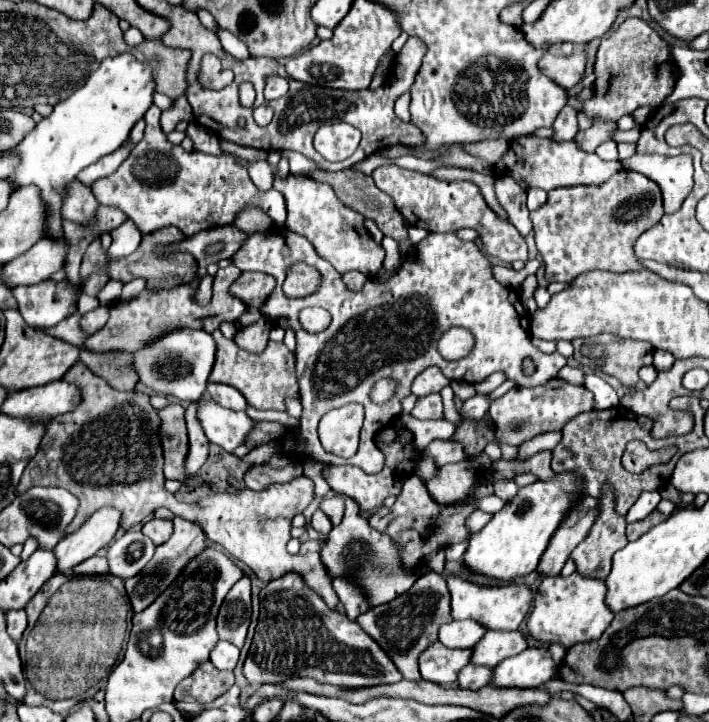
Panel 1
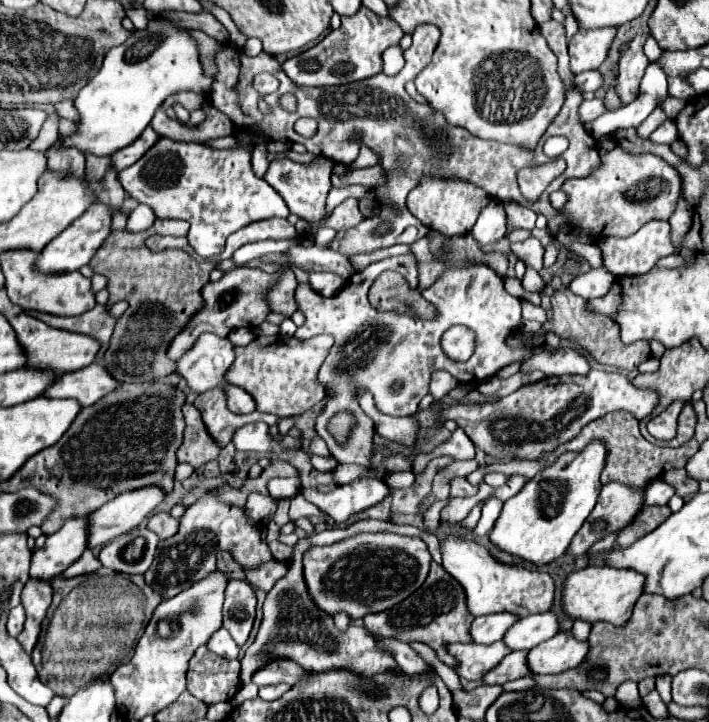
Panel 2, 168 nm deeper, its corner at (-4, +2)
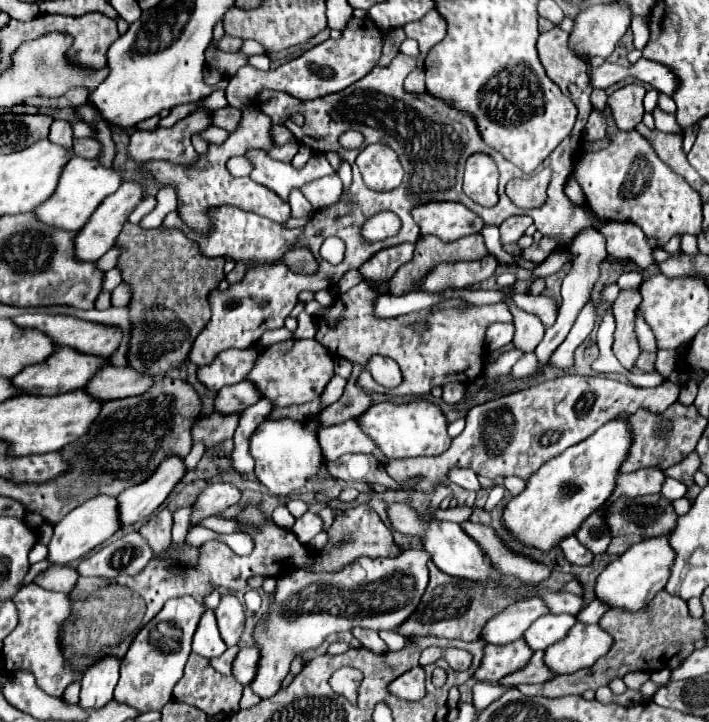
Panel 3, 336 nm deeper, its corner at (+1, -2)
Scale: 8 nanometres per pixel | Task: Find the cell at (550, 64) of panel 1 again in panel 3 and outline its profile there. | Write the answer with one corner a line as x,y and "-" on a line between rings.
619,4
581,8
569,32
569,48
585,62
597,56
607,58
629,24
631,16

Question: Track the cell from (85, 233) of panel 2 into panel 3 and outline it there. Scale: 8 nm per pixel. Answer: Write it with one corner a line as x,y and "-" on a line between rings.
125,182
119,186
117,192
113,192
111,196
107,196
99,208
91,214
91,218
87,220
87,224
75,234
73,238
73,256
79,262
97,262
109,248
115,246
115,236
119,234
123,222
127,220
129,212
141,202
143,198
143,184
139,182

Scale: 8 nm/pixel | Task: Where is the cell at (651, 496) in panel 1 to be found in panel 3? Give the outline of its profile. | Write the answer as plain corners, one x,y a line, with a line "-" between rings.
667,478
665,484
663,484
663,488
661,488
661,496
665,500
671,500
671,502
677,500
677,498
683,498
685,492
687,492
687,488
679,480
673,480
673,478

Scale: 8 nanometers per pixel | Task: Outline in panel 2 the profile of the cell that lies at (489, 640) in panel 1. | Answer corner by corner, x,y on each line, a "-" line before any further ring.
542,612
518,620
508,630
508,636
504,636
504,642
512,650
532,650
554,634
558,634
558,616
554,612

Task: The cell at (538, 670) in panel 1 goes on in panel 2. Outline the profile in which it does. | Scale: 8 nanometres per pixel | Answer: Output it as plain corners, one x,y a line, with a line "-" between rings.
570,630
558,632
554,638
530,650
528,664
534,674
560,674
582,664
588,650
588,640
576,640

